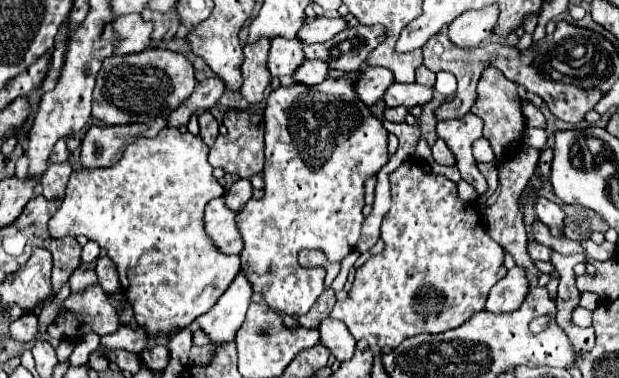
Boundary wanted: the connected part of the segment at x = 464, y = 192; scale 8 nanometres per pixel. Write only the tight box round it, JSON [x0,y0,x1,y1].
[457,179,478,202]

